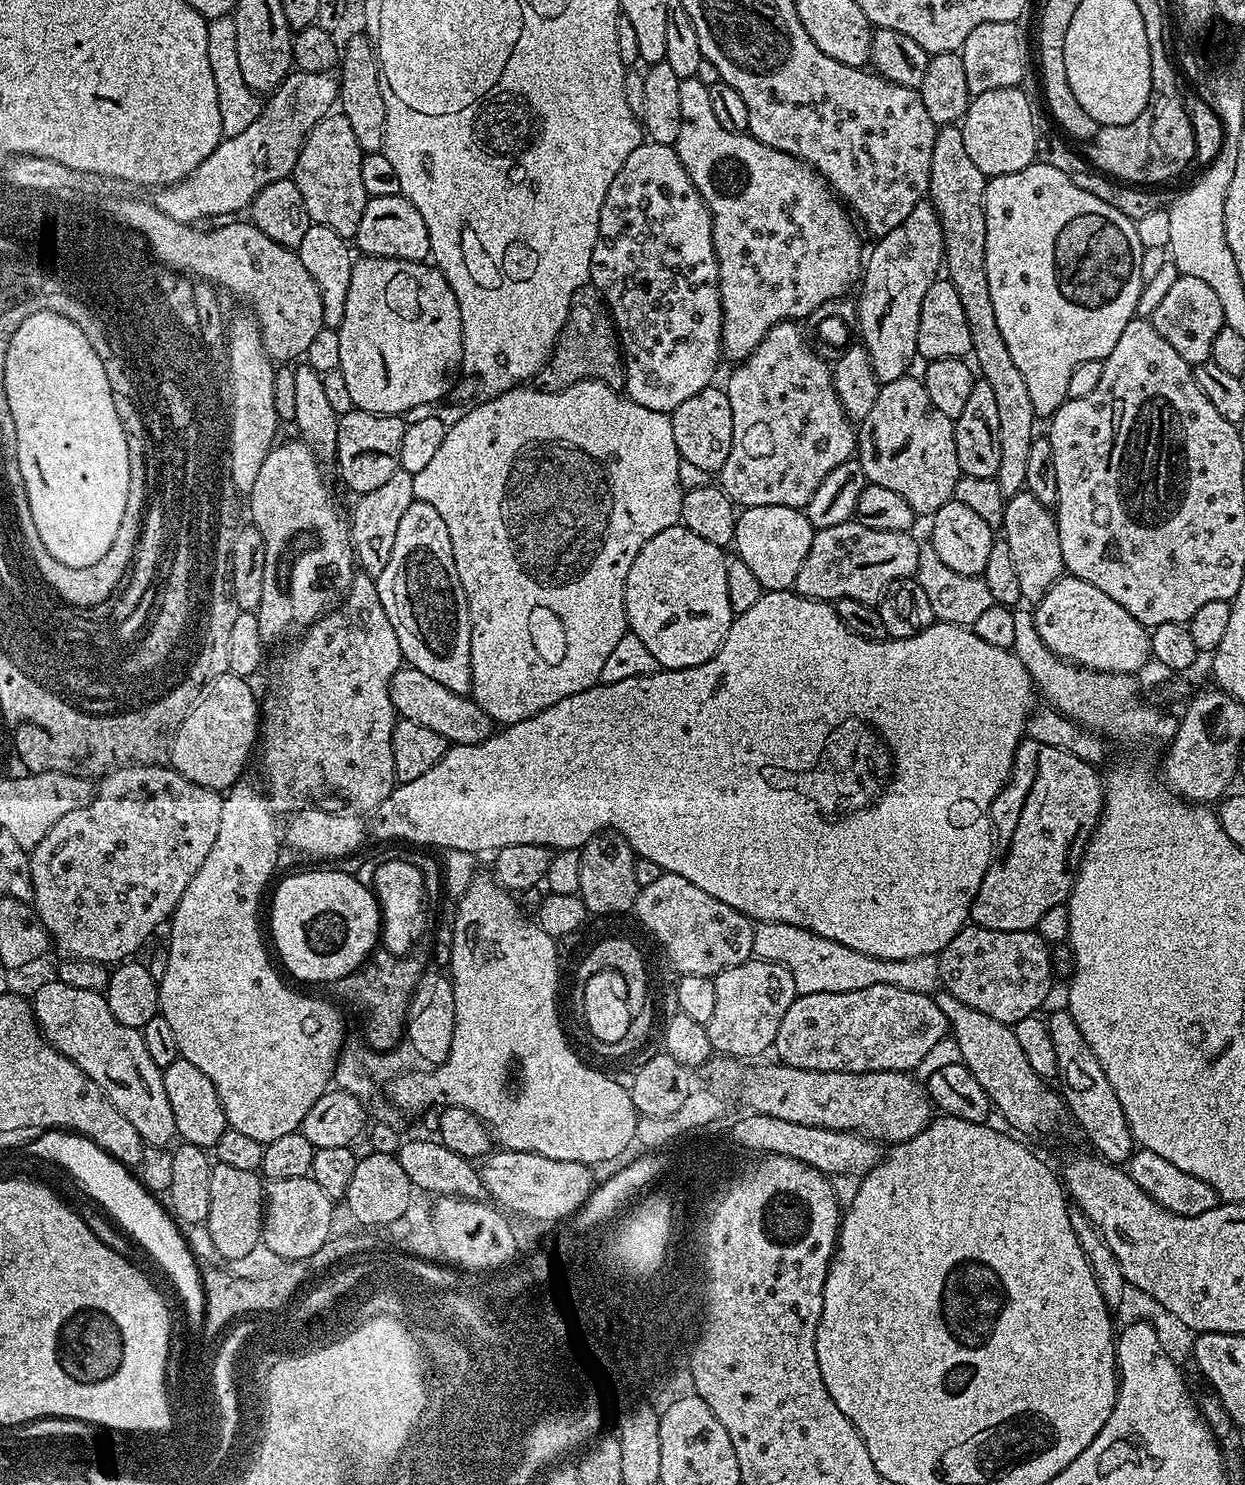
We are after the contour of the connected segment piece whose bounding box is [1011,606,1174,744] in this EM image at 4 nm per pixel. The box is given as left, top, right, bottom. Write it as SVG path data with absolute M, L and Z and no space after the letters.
M1024 606L1017 607L1014 611L1014 646L1011 651L1024 663L1026 670L1032 676L1032 683L1045 696L1047 703L1056 711L1068 716L1075 724L1080 724L1083 728L1099 734L1104 738L1116 740L1129 740L1132 744L1140 744L1143 740L1164 740L1167 741L1174 731L1173 721L1168 721L1168 716L1164 712L1159 712L1156 708L1151 708L1148 704L1140 701L1140 696L1136 693L1135 675L1127 672L1106 672L1079 664L1073 664L1057 656L1042 642L1034 623L1034 616L1028 612Z

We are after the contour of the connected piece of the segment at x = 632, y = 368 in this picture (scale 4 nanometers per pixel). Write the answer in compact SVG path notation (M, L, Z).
M642 142L637 146L630 158L622 162L622 170L614 174L614 182L610 182L610 190L606 190L606 202L602 202L598 242L590 258L590 283L595 286L608 305L612 323L616 325L620 337L620 346L624 358L624 388L627 399L638 402L638 406L646 406L646 410L658 410L671 414L686 398L694 398L698 390L709 387L713 383L712 375L722 361L720 335L722 334L722 306L720 305L720 279L718 278L718 262L714 254L712 241L712 215L703 198L698 194L694 182L690 182L690 174L682 166L675 147L670 144L653 144Z

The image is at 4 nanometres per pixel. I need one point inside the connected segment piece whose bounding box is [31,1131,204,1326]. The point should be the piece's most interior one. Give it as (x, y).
(123, 1197)

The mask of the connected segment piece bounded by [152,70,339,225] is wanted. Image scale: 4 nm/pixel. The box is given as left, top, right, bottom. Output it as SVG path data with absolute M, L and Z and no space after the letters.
M299 70L290 72L279 87L273 89L261 105L258 118L246 130L238 135L221 139L214 153L210 154L210 157L206 158L206 161L196 167L186 178L157 189L153 193L152 203L168 218L191 225L199 223L201 216L222 216L242 208L247 209L262 189L271 182L287 179L295 171L298 154L301 152L305 138L322 118L331 113L338 99L339 79L333 73Z

